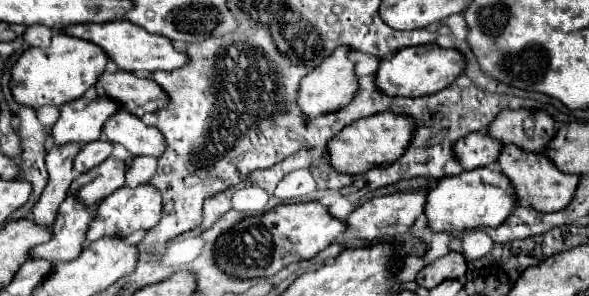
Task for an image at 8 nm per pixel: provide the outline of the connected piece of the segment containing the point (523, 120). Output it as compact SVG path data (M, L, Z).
M503 110L487 130L501 144L515 144L525 152L543 152L553 132L553 118L541 110Z

